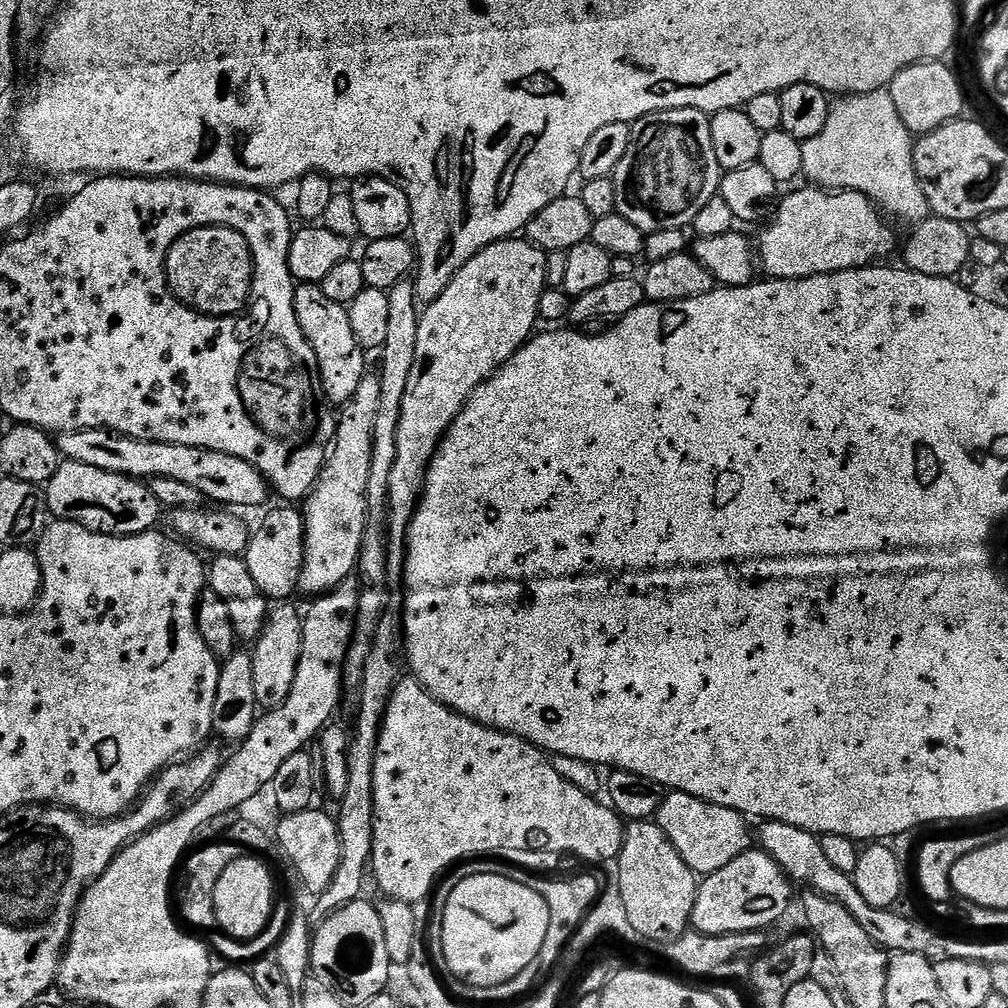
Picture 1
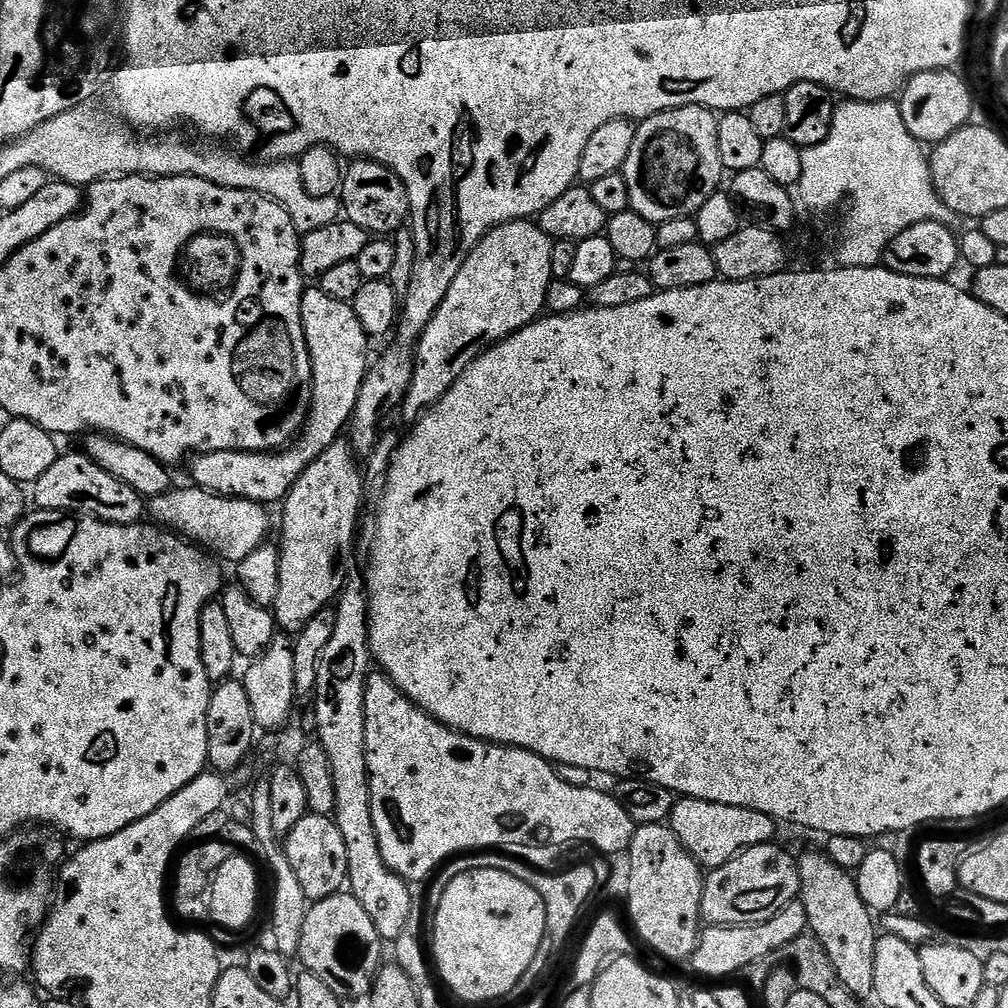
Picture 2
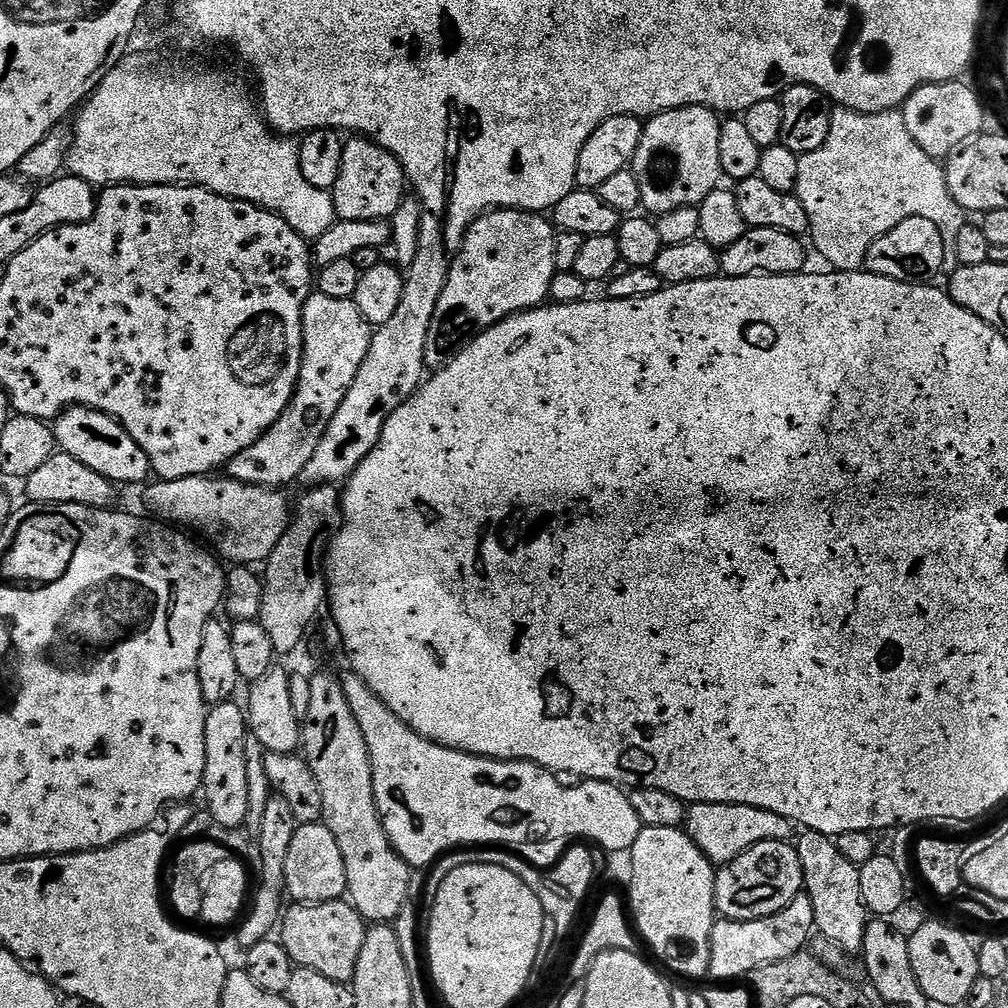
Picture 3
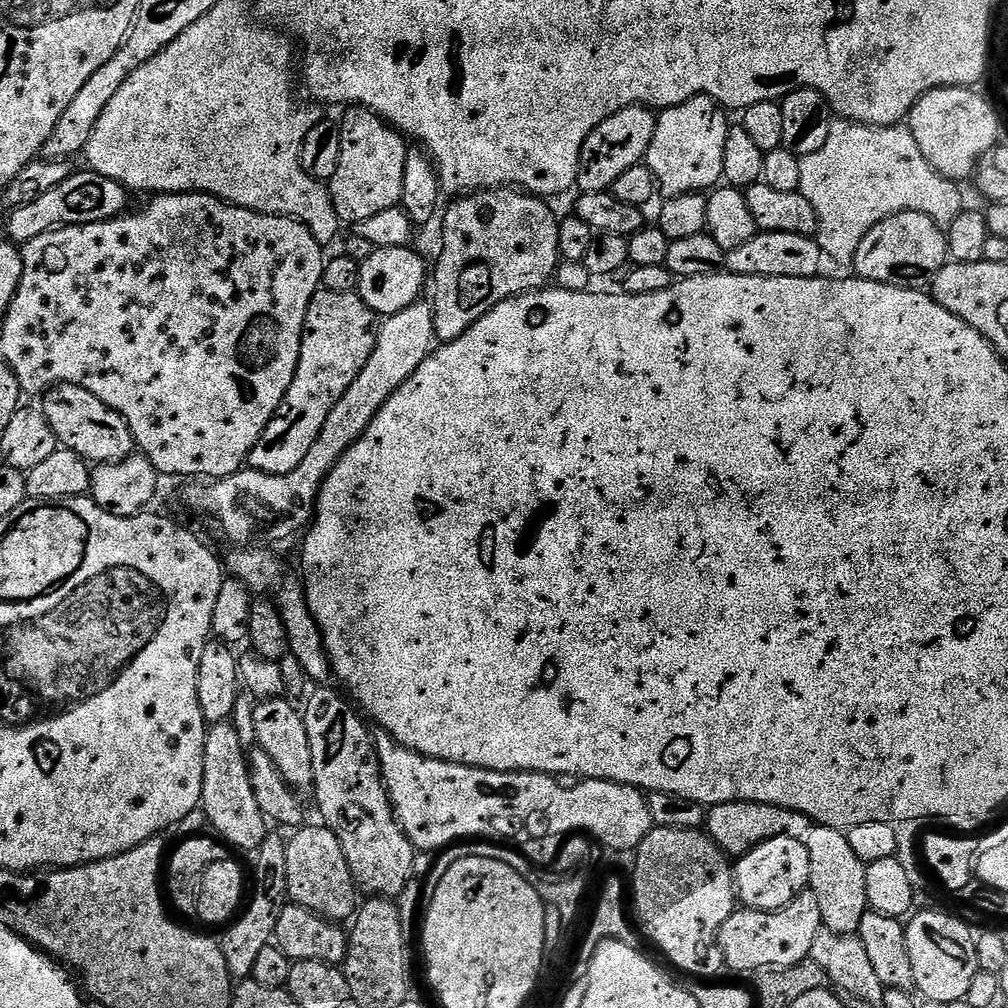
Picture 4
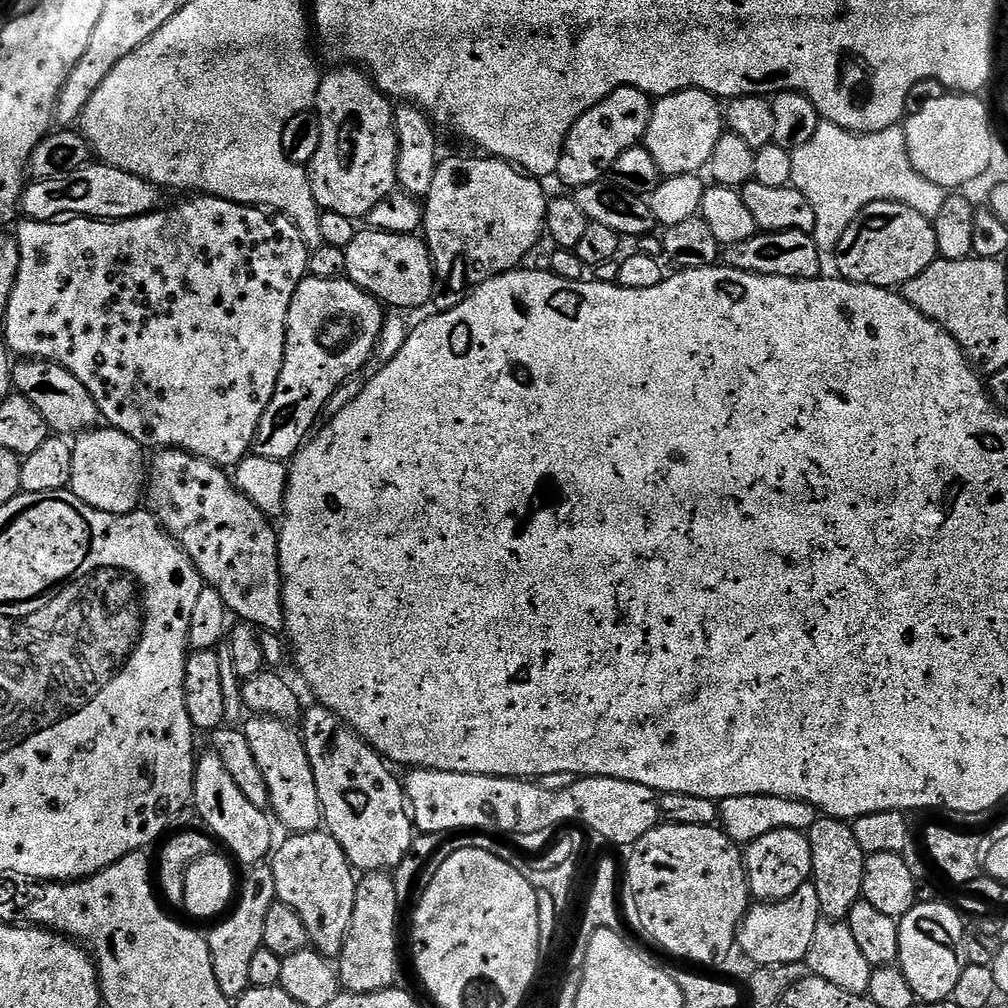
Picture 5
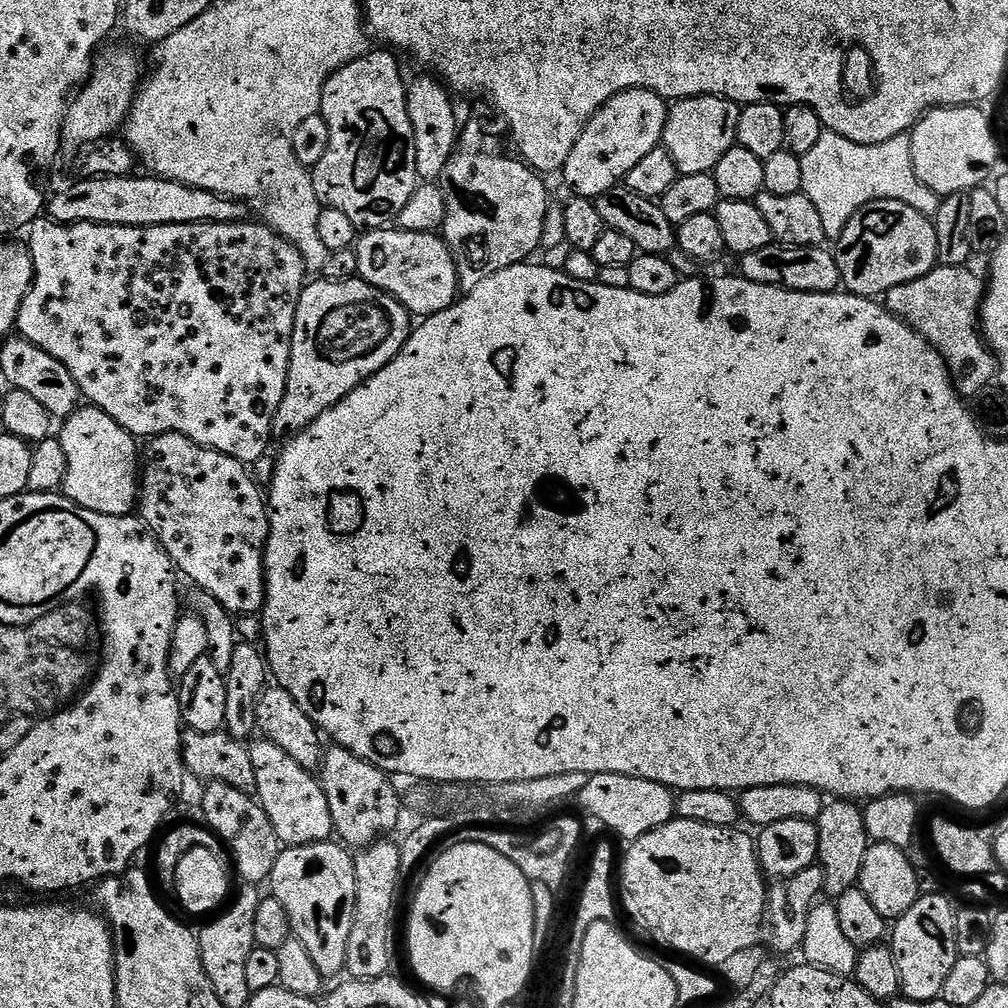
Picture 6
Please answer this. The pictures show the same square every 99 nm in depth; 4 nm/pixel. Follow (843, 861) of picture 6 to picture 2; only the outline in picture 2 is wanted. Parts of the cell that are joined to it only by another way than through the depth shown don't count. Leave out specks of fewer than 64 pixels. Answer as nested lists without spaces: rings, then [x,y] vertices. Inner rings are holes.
[[[824,850],[808,852],[804,857],[801,855],[798,860],[798,867],[800,869],[798,899],[801,906],[806,910],[811,935],[815,936],[818,942],[822,942],[842,986],[846,986],[846,990],[850,990],[858,998],[871,997],[874,986],[874,950],[878,939],[878,924],[877,921],[876,924],[872,921],[874,913],[871,908],[866,906],[866,902],[862,902],[862,894],[858,894],[855,875],[836,866],[828,856],[827,851]]]

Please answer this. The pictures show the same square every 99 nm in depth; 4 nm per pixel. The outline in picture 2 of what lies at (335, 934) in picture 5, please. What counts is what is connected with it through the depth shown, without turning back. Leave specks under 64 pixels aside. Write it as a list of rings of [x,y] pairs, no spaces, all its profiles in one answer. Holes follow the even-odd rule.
[[[306,815],[302,822],[290,830],[283,841],[283,850],[289,859],[295,877],[302,886],[302,893],[309,902],[330,898],[341,891],[348,882],[348,863],[346,862],[346,842],[342,842],[342,830],[338,830],[332,816]]]

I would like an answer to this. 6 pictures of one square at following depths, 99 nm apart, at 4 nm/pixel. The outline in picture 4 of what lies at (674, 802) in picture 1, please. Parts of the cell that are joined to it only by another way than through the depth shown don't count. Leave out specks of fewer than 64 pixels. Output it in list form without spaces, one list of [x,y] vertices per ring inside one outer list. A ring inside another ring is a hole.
[[[722,802],[711,805],[706,812],[706,835],[715,842],[729,858],[744,856],[754,846],[770,838],[794,838],[803,840],[813,828],[813,822],[806,814],[786,810],[782,806],[766,806],[762,802]]]

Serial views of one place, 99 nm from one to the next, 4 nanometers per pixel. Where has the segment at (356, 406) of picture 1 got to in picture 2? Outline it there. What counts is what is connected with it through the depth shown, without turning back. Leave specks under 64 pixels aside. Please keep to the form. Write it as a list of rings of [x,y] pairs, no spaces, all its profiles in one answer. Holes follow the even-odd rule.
[[[335,440],[314,463],[306,466],[282,502],[284,529],[278,540],[278,598],[274,598],[271,606],[281,633],[295,634],[306,630],[310,618],[325,611],[344,591],[344,559],[352,552],[356,523],[360,520],[360,503],[366,493],[365,477],[361,469],[360,472],[356,469],[355,462],[349,441]]]

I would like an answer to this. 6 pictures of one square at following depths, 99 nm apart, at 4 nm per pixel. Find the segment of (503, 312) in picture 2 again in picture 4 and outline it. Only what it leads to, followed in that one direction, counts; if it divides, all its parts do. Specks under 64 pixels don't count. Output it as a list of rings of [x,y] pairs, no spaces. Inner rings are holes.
[[[481,190],[471,194],[461,195],[459,198],[451,201],[452,205],[445,207],[442,212],[442,220],[444,216],[444,229],[440,232],[440,261],[436,264],[436,272],[434,268],[434,280],[436,276],[436,300],[432,304],[432,321],[436,327],[436,340],[447,342],[457,340],[463,332],[474,326],[474,322],[478,322],[478,318],[482,318],[494,306],[498,306],[503,300],[509,300],[511,296],[521,296],[523,292],[535,292],[547,285],[548,280],[556,272],[556,263],[561,263],[562,257],[560,247],[558,246],[558,216],[555,216],[550,209],[547,208],[543,199],[537,198],[531,194],[525,194],[520,190]]]

